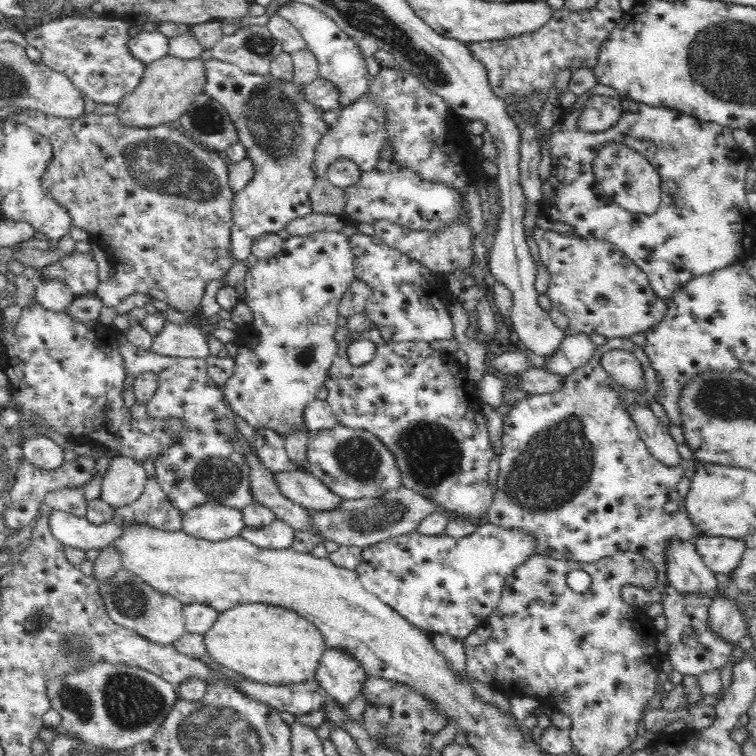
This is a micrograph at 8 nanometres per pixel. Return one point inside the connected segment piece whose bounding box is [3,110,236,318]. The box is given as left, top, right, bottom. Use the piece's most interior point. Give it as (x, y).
(159, 205)

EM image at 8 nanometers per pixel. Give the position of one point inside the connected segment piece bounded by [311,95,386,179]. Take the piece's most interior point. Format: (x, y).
(357, 135)

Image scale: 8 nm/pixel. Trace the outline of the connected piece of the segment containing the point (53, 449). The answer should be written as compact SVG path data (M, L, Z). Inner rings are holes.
M45 436L32 438L22 444L25 460L40 470L54 470L64 464L64 450Z

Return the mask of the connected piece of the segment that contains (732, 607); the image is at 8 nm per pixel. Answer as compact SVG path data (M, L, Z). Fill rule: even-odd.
M720 591L708 605L707 629L732 646L747 636L747 624L743 614L731 600L726 600Z

